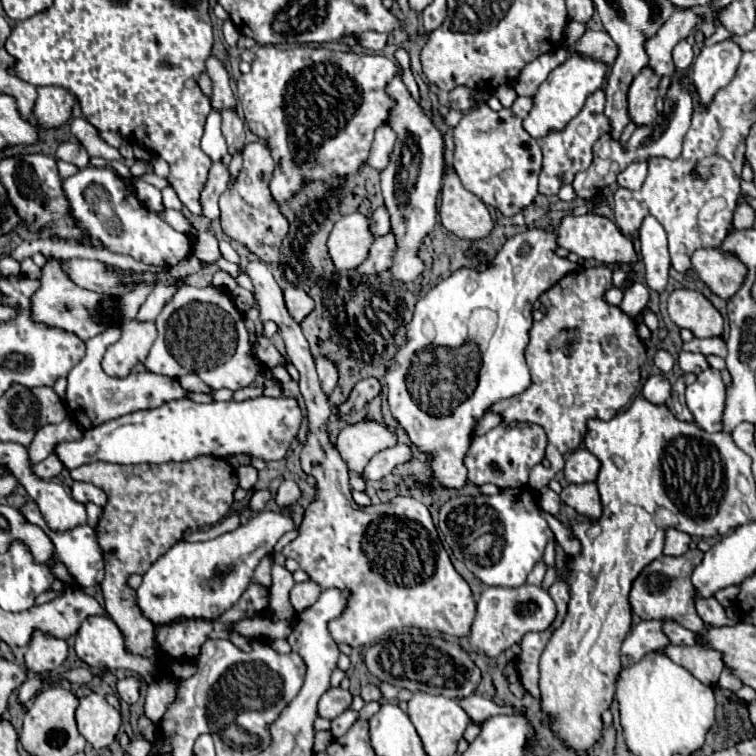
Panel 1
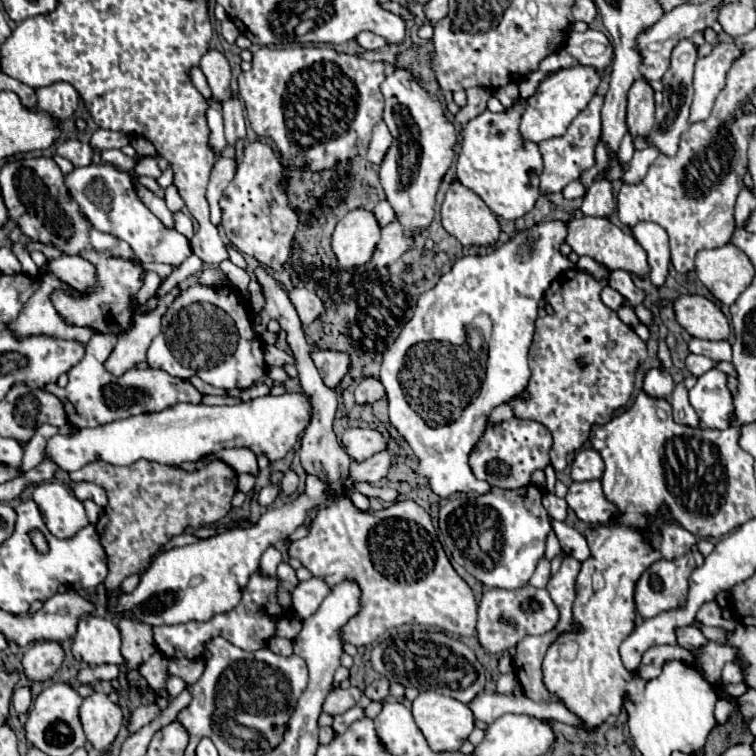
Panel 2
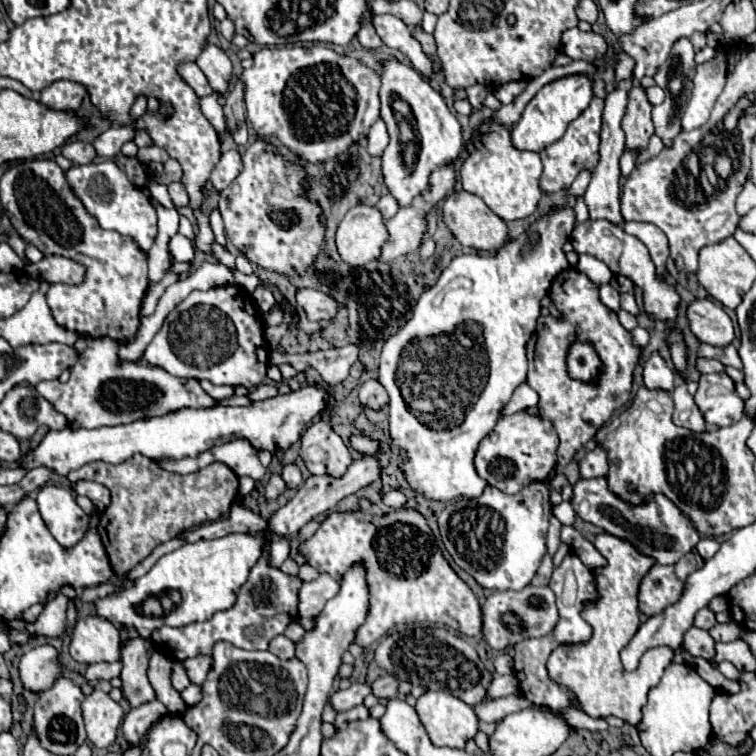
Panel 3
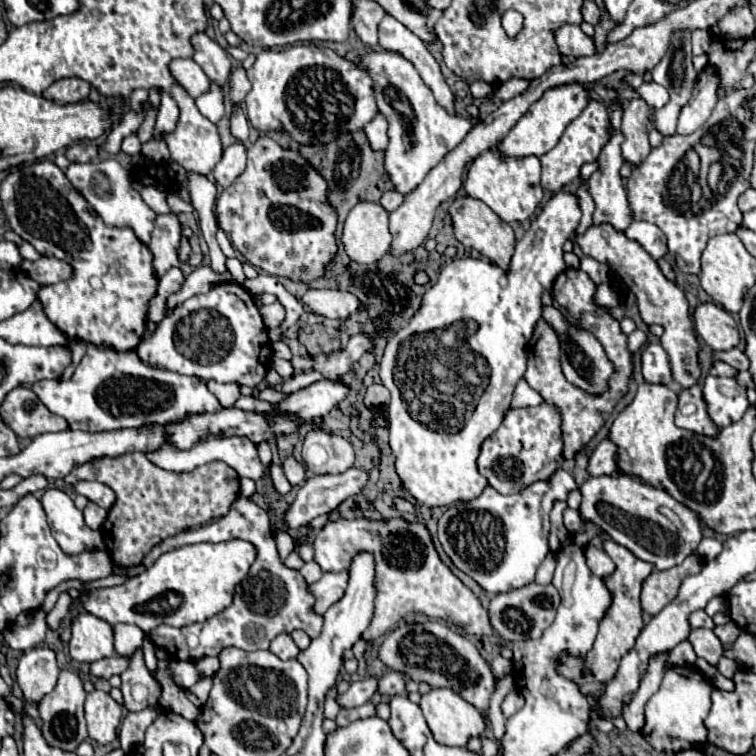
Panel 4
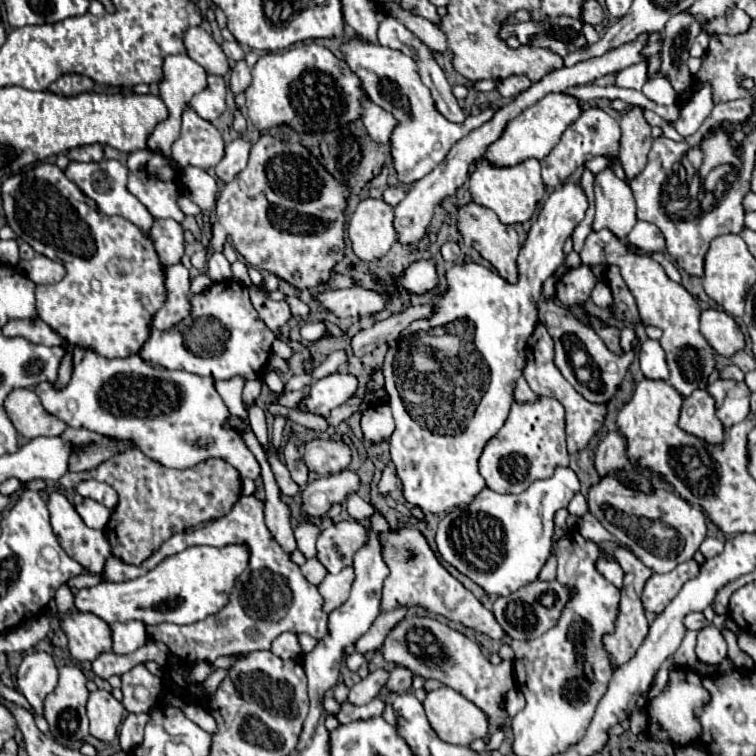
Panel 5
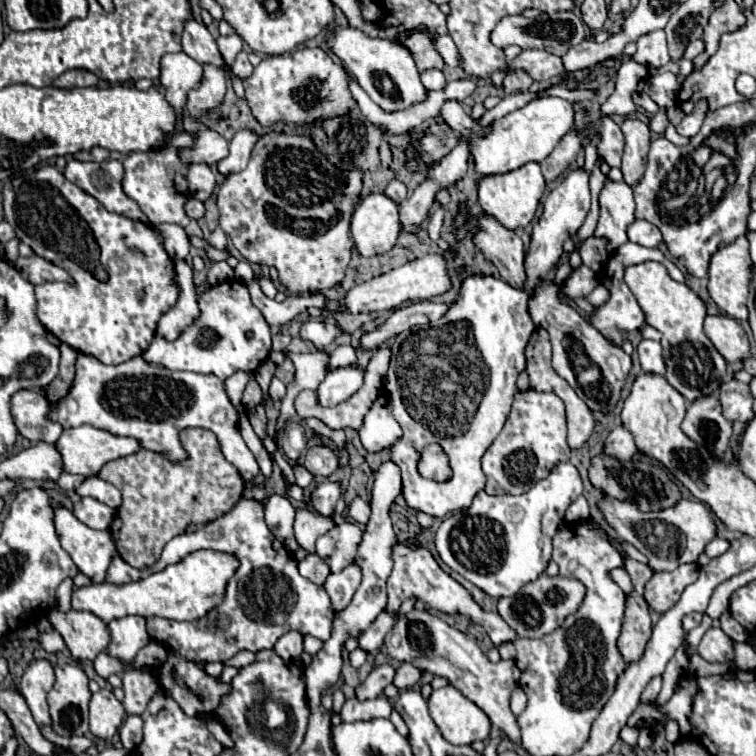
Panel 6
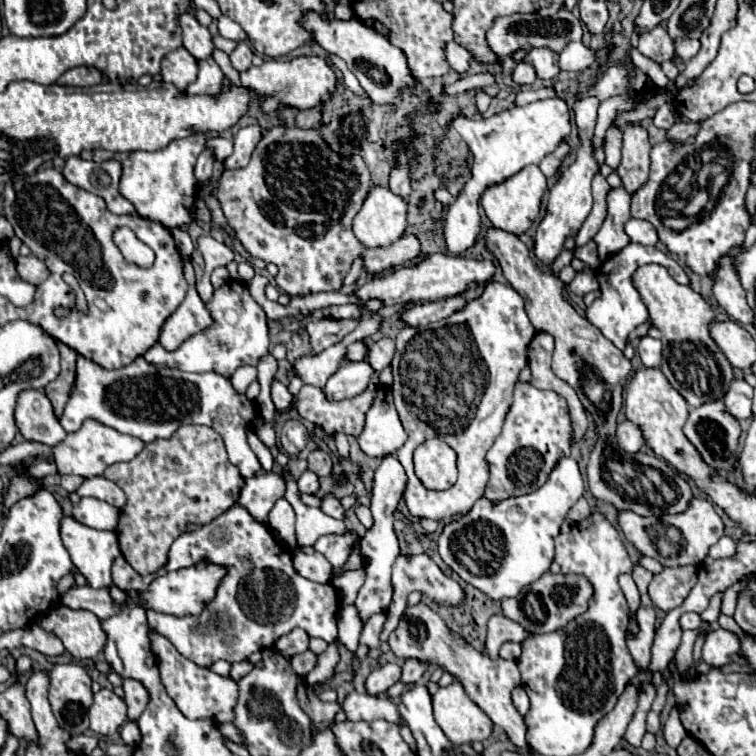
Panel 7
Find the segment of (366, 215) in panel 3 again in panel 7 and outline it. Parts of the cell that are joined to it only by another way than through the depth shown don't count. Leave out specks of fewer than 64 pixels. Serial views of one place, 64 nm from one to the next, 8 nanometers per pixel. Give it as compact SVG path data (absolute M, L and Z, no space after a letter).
M374 186L362 206L362 210L354 218L354 234L364 246L390 246L396 242L408 226L408 200L394 194L388 186Z

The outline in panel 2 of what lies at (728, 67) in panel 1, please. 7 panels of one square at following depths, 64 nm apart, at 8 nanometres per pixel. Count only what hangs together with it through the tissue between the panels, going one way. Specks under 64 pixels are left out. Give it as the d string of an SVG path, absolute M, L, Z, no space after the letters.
M718 44L714 46L710 56L696 60L694 100L688 118L690 124L704 122L710 116L714 100L726 84L726 72L738 56L740 50L736 48L736 44Z

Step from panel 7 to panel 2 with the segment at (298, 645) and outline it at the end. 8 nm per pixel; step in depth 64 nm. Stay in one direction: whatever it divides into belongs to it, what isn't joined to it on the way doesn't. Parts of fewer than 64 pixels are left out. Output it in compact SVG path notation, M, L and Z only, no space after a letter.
M274 636L274 638L268 642L268 648L270 648L274 654L290 656L290 654L292 654L292 640L288 640L288 638L280 638L280 636Z

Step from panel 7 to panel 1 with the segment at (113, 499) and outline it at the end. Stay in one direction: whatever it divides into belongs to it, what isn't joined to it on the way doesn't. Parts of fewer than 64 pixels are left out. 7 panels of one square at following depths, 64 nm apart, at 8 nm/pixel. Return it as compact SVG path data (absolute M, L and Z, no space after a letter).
M74 482L72 484L72 496L82 504L86 504L86 502L94 502L96 506L106 504L106 494L98 486L88 484L88 482Z

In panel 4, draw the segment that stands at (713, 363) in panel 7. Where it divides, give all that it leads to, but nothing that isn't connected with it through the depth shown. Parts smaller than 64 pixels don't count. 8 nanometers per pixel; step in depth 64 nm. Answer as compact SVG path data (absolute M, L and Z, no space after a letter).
M610 224L590 226L586 230L586 234L578 236L578 244L580 244L584 256L590 256L598 262L606 262L610 266L610 270L616 272L624 280L628 290L636 296L640 316L646 324L660 324L664 328L660 344L668 354L674 382L684 390L698 384L702 380L702 368L698 362L700 342L698 342L698 336L694 330L694 318L690 314L690 304L688 304L682 288L678 288L674 282L670 282L662 274L658 262L650 254L646 254L646 250L642 250L642 246L638 246L638 242L628 240L622 232L616 232Z

